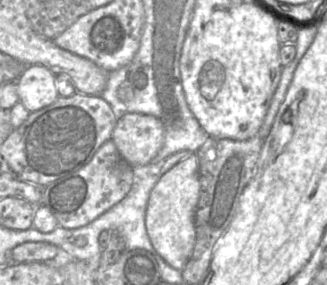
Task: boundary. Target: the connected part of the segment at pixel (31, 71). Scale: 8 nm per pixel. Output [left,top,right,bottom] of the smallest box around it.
[16,65,60,113]

